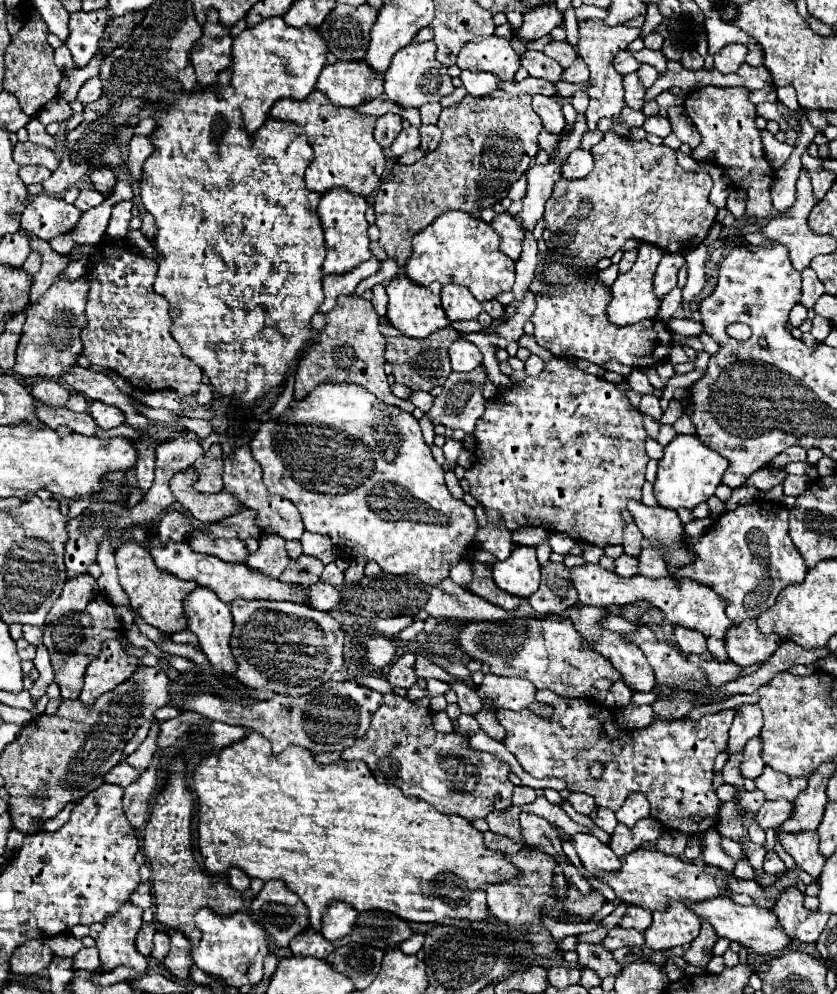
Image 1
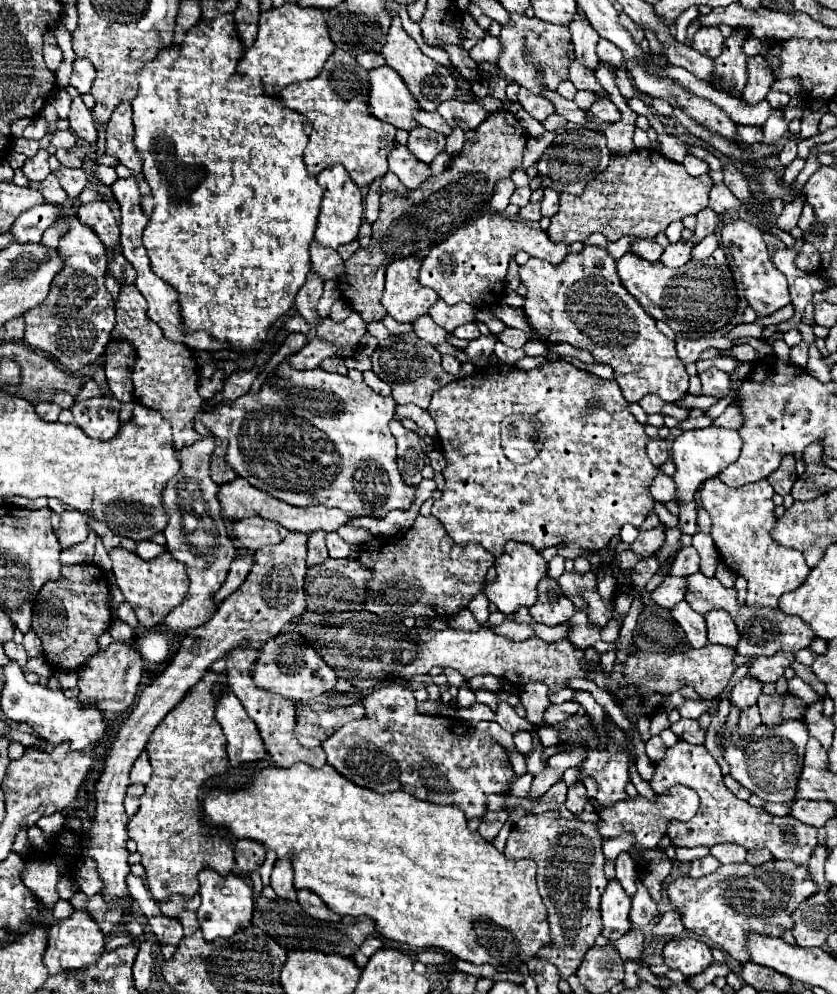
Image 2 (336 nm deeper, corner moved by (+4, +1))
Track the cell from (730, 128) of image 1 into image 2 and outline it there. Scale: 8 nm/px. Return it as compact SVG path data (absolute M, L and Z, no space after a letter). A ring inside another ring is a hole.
M740 27L732 29L732 35L724 41L724 51L720 53L720 57L714 59L716 75L724 81L734 83L736 91L740 93L748 79L746 77L746 55L742 51L744 41L746 41L746 33Z

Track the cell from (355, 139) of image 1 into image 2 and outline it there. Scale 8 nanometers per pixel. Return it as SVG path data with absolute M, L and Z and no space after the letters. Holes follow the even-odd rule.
M336 49L318 77L288 85L280 93L280 99L290 109L306 115L314 127L304 149L304 163L310 175L318 175L334 163L342 163L360 187L368 187L376 177L386 175L388 151L396 145L396 129L368 115L368 71L358 65L354 55Z

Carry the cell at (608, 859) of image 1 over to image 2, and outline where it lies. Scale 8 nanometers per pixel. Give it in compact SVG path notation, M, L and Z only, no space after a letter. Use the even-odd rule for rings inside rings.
M616 879L608 881L608 887L602 895L600 903L602 911L602 935L610 941L620 939L624 933L630 931L630 897L624 893Z

